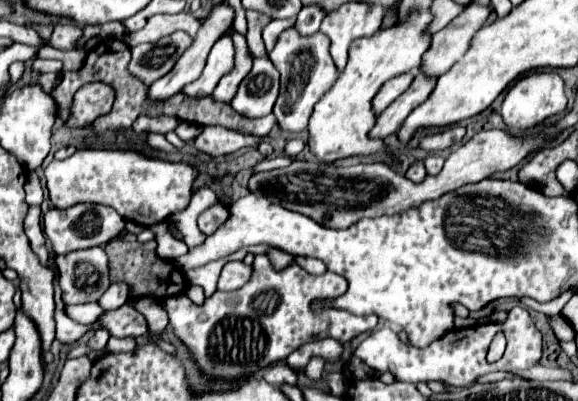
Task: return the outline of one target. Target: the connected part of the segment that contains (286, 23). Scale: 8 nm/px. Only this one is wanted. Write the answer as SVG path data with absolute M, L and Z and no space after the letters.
M294 18L292 20L272 20L266 28L264 28L264 32L262 32L262 38L264 38L264 42L266 42L266 48L274 48L274 44L276 44L276 40L278 40L278 34L280 32L284 32L286 28L290 28L294 24Z

